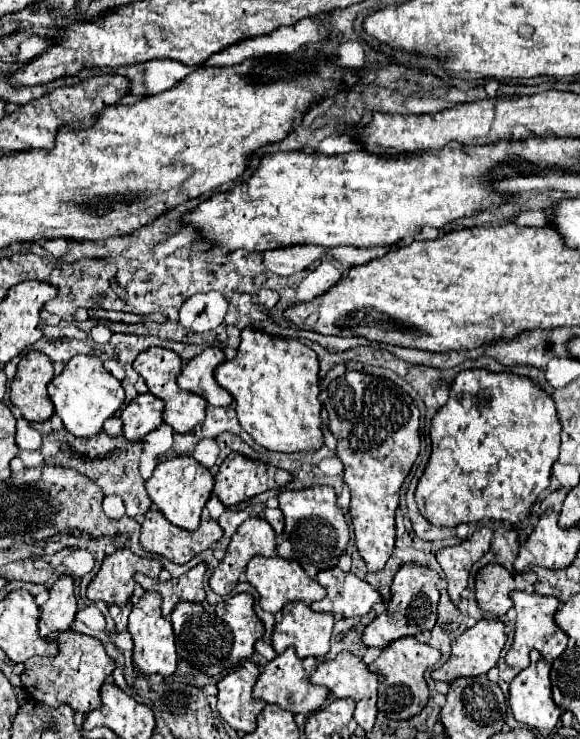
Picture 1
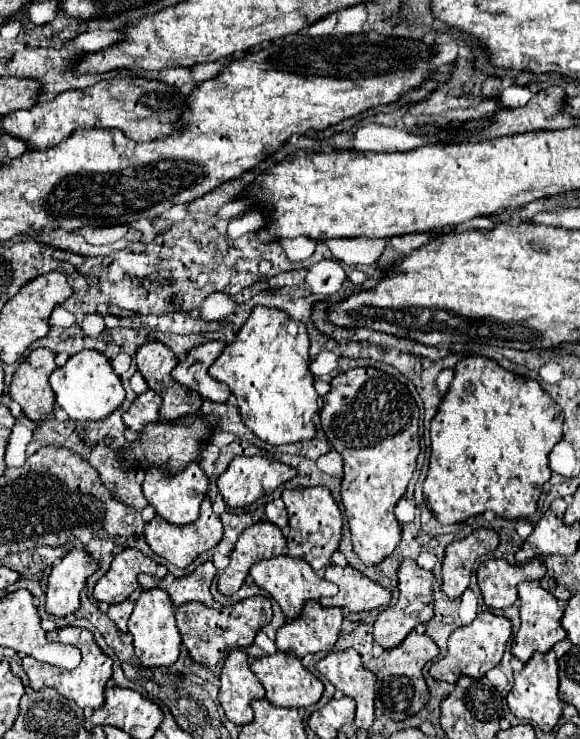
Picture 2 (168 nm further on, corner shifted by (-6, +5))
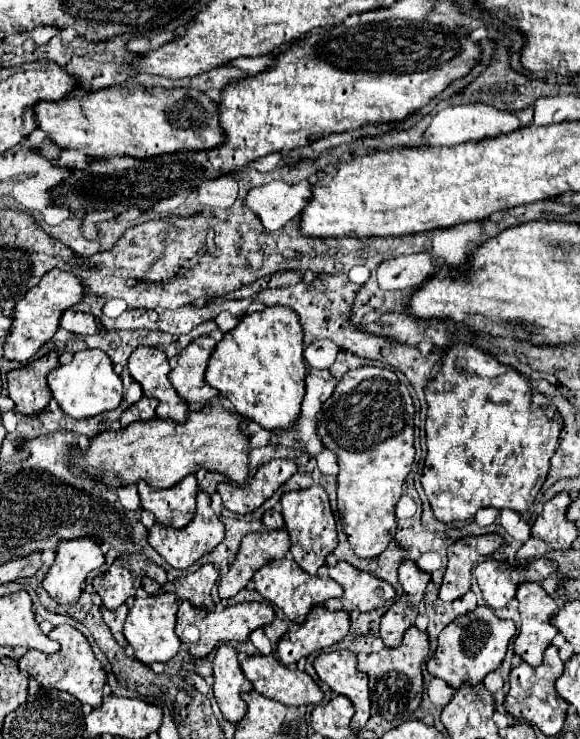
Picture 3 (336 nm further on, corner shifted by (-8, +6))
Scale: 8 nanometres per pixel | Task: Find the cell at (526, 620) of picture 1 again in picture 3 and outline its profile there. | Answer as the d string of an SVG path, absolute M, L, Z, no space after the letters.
M523 582L517 588L517 600L519 600L519 614L521 614L521 628L515 638L515 654L521 656L529 666L539 666L545 648L551 644L553 636L557 634L557 628L551 624L551 618L557 614L557 602L543 590L539 582Z

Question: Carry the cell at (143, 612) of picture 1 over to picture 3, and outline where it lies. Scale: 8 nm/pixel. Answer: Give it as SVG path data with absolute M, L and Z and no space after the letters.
M171 592L159 594L159 596L147 596L147 598L135 598L133 608L127 614L125 620L125 640L127 644L135 650L135 658L143 664L153 664L153 662L169 662L181 646L181 640L175 634L175 620L177 620L177 608L179 600Z

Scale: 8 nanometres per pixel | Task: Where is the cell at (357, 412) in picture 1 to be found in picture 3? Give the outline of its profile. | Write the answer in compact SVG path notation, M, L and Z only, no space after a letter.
M363 366L357 370L349 370L335 386L331 398L323 404L317 420L317 430L321 434L323 446L337 454L339 474L337 474L337 510L341 520L345 522L345 534L353 552L359 558L375 558L379 556L395 534L395 504L403 492L403 484L407 474L413 468L415 448L413 448L413 400L395 372L389 368Z

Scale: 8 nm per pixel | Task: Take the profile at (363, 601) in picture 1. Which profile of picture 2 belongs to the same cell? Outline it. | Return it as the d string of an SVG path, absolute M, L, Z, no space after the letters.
M329 565L325 569L325 579L339 587L339 593L329 599L321 599L323 607L345 607L353 611L371 611L391 601L391 591L383 589L379 583L371 581L353 567Z

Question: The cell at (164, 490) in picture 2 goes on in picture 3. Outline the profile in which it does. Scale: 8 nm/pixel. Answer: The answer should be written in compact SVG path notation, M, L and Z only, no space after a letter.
M193 474L185 476L179 484L169 490L155 490L149 484L139 482L141 508L155 514L155 520L169 528L183 528L195 516L195 496L199 492Z

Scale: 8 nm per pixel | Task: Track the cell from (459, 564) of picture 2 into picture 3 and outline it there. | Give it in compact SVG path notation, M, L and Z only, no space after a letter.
M499 534L469 536L451 544L447 550L449 562L439 590L439 598L443 602L453 602L465 596L471 588L471 568L479 562L481 556L489 556L499 546L503 546L503 538Z

